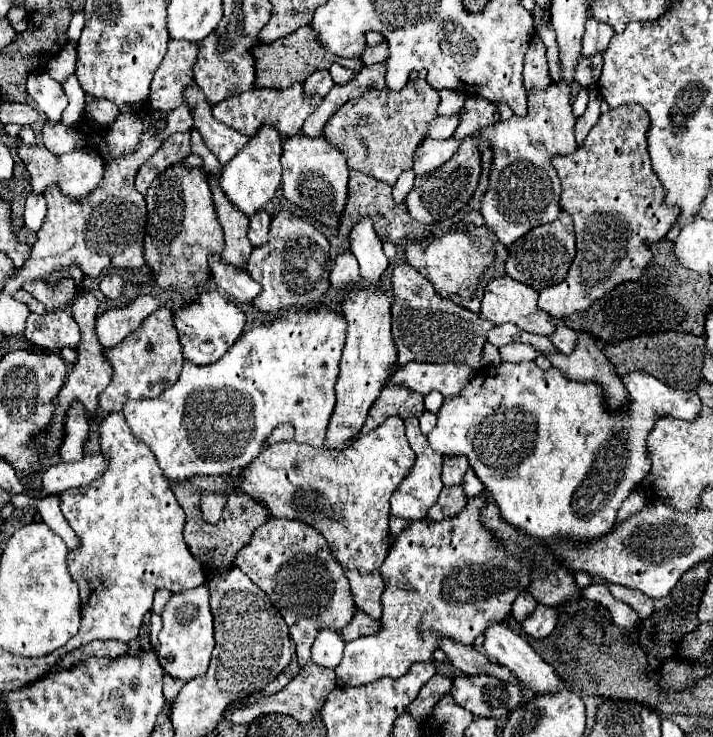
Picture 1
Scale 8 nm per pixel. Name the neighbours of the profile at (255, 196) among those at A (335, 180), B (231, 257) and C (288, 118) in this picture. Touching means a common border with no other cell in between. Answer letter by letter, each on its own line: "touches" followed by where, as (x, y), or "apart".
A: touches (281, 164)
B: touches (229, 200)
C: touches (272, 128)

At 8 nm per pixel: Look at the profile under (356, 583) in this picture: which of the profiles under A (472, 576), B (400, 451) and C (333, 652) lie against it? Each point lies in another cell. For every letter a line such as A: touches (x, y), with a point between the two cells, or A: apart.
A: touches (381, 594)
B: touches (361, 572)
C: apart

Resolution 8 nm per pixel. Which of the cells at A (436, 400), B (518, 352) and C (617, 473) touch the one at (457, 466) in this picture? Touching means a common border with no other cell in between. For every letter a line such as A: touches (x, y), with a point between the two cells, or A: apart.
A: apart
B: apart
C: touches (459, 455)

